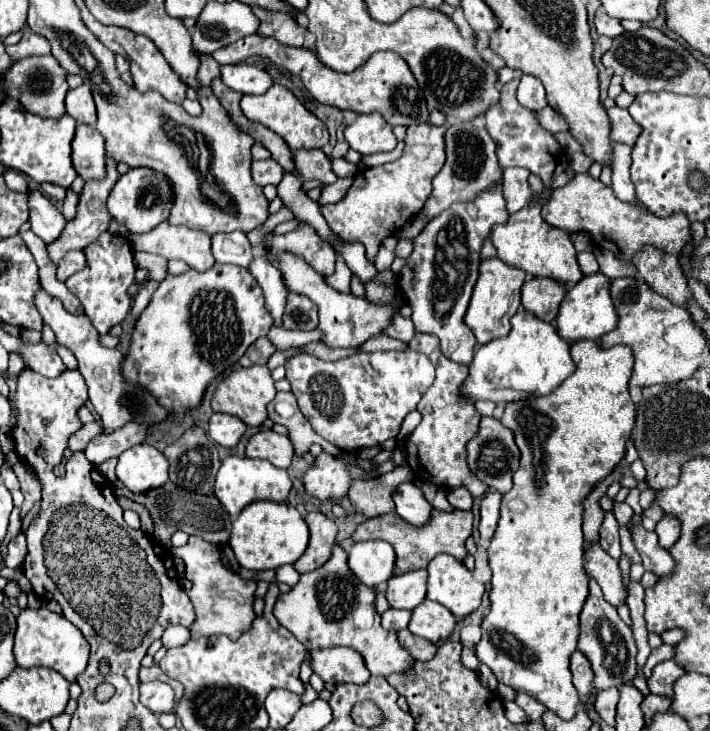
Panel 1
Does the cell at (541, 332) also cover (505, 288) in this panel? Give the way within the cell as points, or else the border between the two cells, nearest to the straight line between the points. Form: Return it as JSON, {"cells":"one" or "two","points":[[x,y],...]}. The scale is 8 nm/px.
{"cells":"two","points":[[477,346],[484,346],[486,343],[492,342],[493,340],[507,337],[511,331],[512,317],[519,311],[519,308],[521,306]]}

